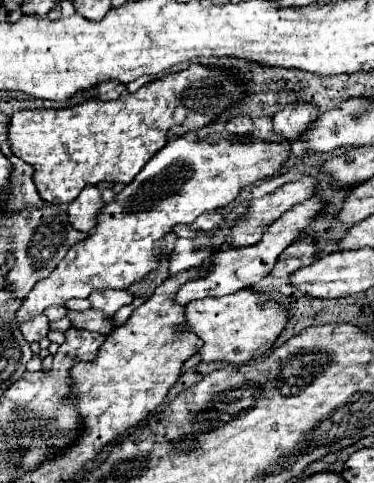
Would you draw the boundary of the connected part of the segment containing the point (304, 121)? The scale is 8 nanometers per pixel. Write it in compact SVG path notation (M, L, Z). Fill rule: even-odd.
M290 103L284 111L274 115L274 133L286 143L296 141L312 121L312 113L314 105Z

